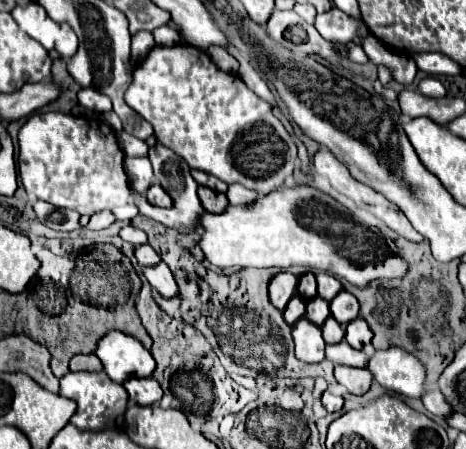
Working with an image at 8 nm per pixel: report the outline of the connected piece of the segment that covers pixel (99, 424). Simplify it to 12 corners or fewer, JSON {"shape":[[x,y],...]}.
{"shape":[[67,373],[81,431],[121,429],[127,391],[107,373]]}

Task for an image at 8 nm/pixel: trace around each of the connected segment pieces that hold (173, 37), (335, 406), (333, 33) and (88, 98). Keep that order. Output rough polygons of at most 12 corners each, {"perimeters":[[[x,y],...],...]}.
{"perimeters":[[[171,27],[155,29],[153,37],[159,47],[179,43],[179,35]],[[325,391],[321,403],[329,413],[343,407],[343,397]],[[337,7],[317,15],[315,29],[327,41],[347,43],[358,22]],[[95,89],[79,91],[79,105],[111,111],[111,99]]]}

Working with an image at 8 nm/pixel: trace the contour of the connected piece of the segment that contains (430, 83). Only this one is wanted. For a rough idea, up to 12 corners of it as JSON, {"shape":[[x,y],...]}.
{"shape":[[425,77],[419,91],[429,97],[445,97],[443,83],[435,77]]}

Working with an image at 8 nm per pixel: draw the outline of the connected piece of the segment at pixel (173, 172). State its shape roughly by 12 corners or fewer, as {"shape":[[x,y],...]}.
{"shape":[[161,143],[149,147],[153,173],[175,201],[151,219],[199,231],[205,209],[187,161]]}

